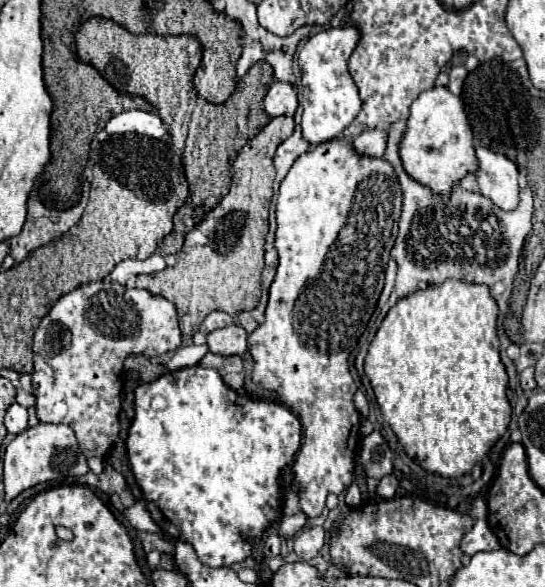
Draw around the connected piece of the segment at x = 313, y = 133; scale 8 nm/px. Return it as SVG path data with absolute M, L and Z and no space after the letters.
M352 26L328 28L308 38L298 54L298 66L304 86L304 114L302 114L302 138L316 146L334 140L362 110L362 98L348 72L348 58L356 48L360 32Z

